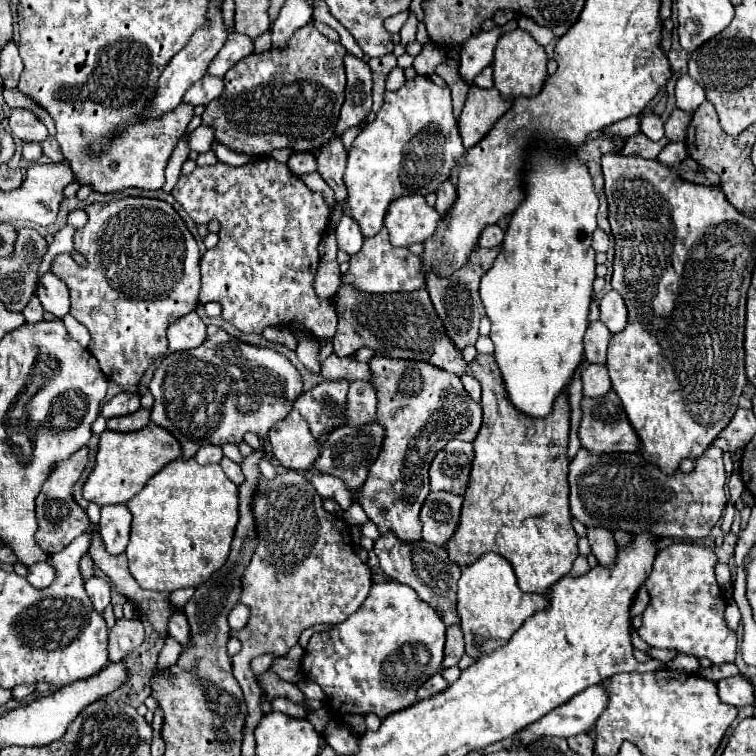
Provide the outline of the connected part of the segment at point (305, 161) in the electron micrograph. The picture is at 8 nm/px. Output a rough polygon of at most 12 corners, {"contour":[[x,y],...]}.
{"contour":[[295,152],[287,166],[297,174],[315,170],[313,152]]}

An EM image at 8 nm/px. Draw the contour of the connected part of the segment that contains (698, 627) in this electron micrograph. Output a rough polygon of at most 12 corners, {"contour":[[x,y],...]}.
{"contour":[[673,542],[645,580],[647,644],[735,660],[711,548]]}

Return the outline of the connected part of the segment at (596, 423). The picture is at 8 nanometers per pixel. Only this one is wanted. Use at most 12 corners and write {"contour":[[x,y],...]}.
{"contour":[[615,390],[583,398],[579,428],[593,454],[641,450]]}

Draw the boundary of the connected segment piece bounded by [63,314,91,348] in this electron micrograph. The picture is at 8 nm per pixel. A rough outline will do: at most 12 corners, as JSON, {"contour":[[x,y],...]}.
{"contour":[[71,314],[63,318],[63,324],[73,340],[89,346],[91,334]]}

